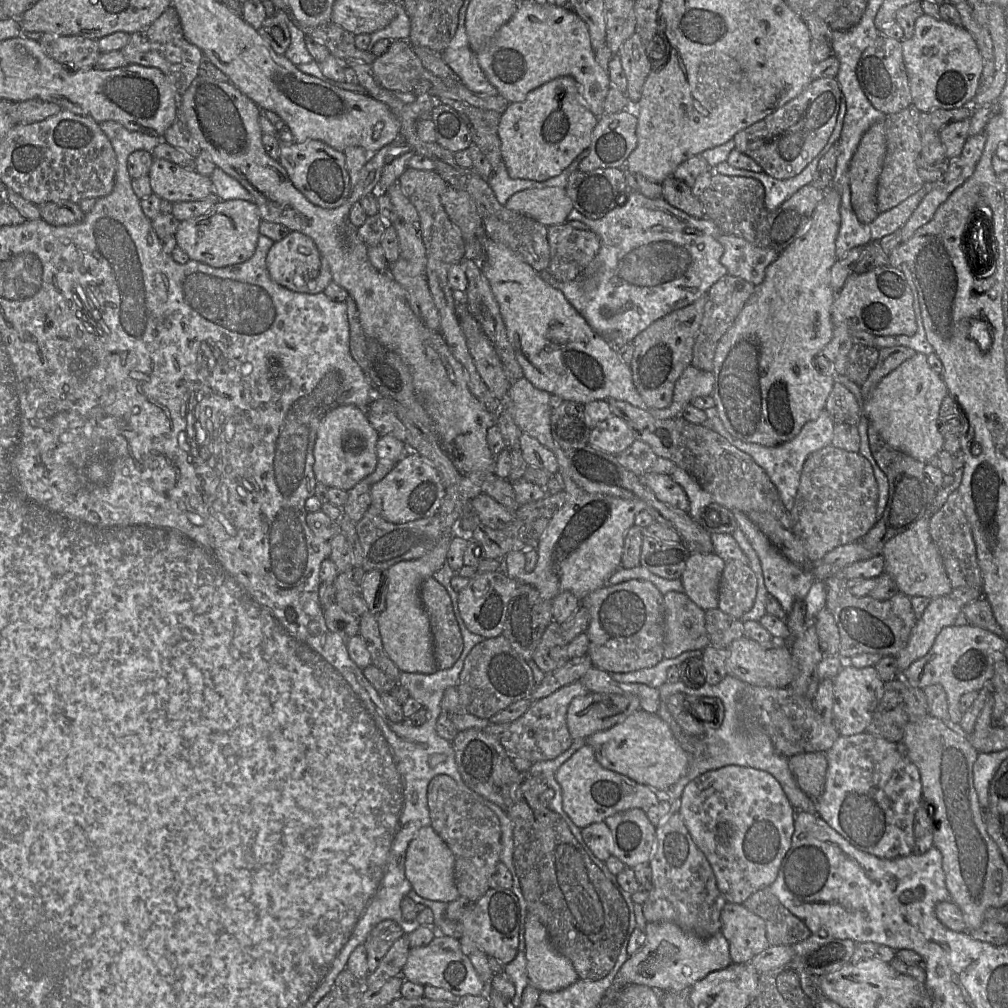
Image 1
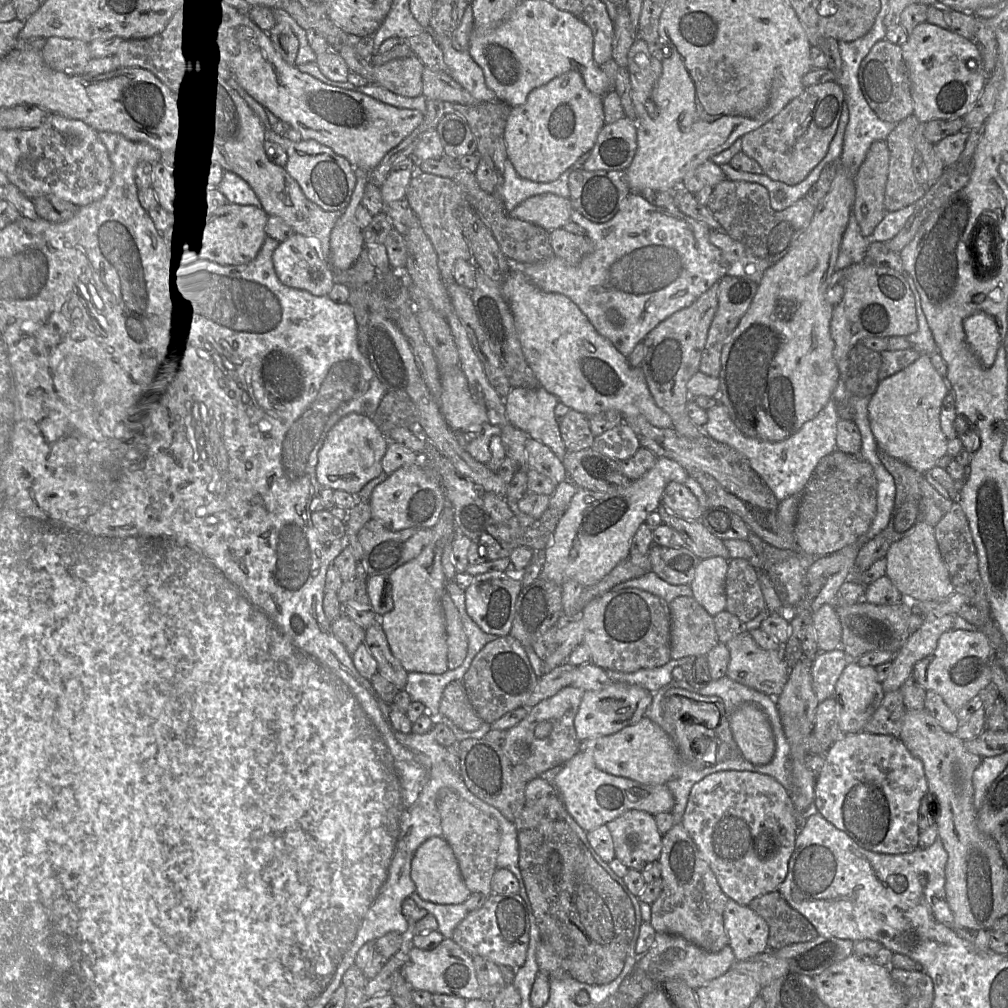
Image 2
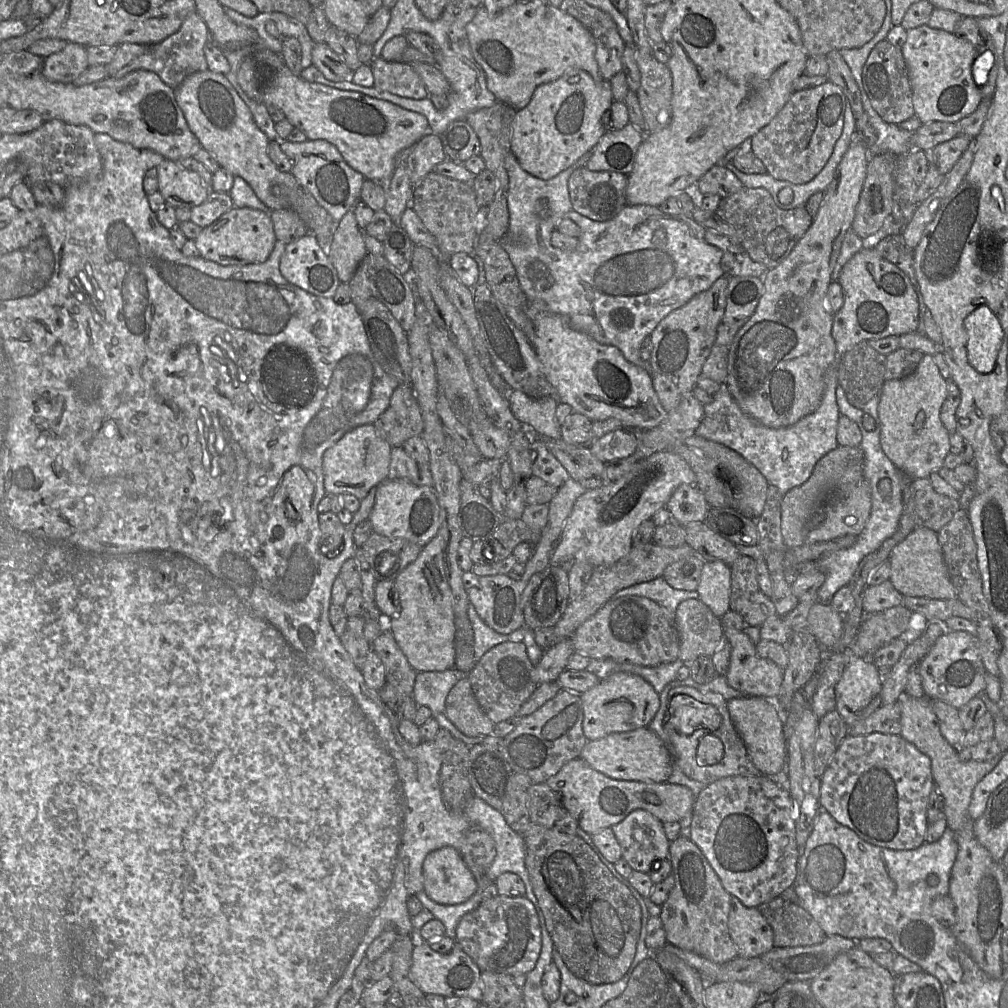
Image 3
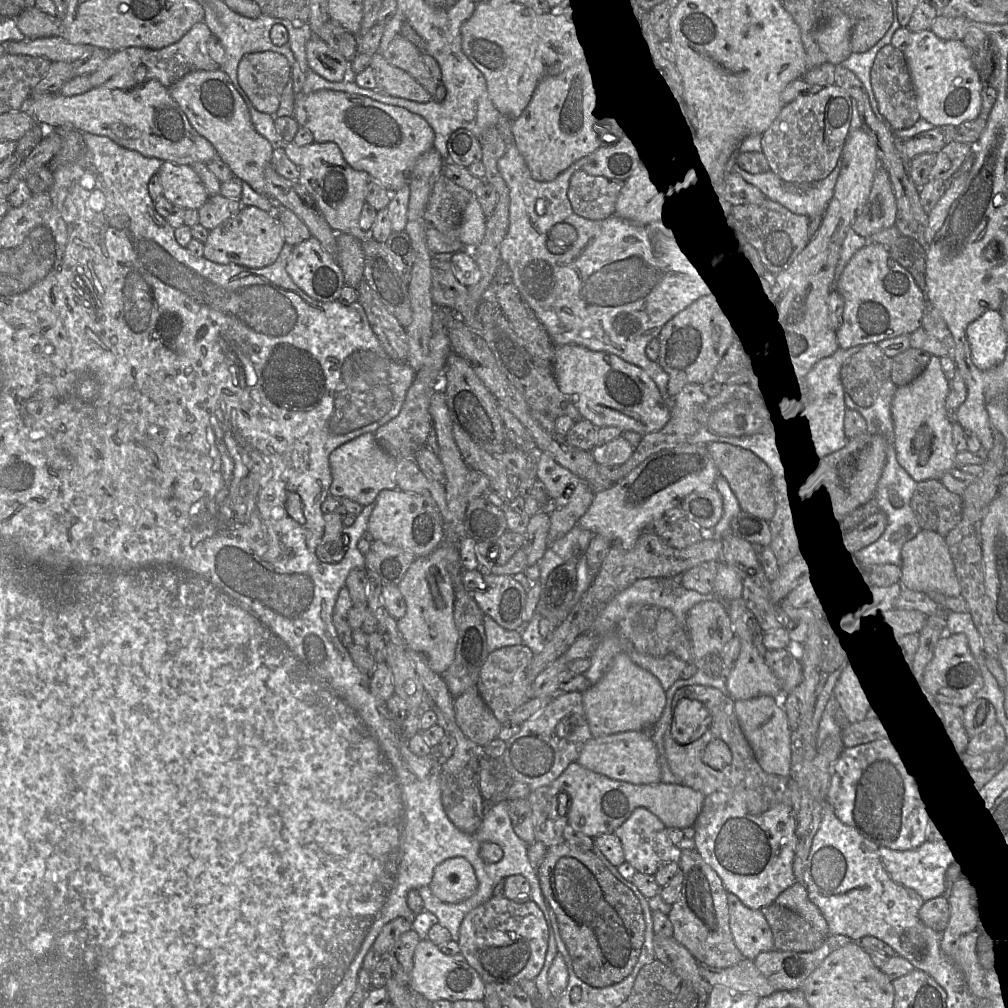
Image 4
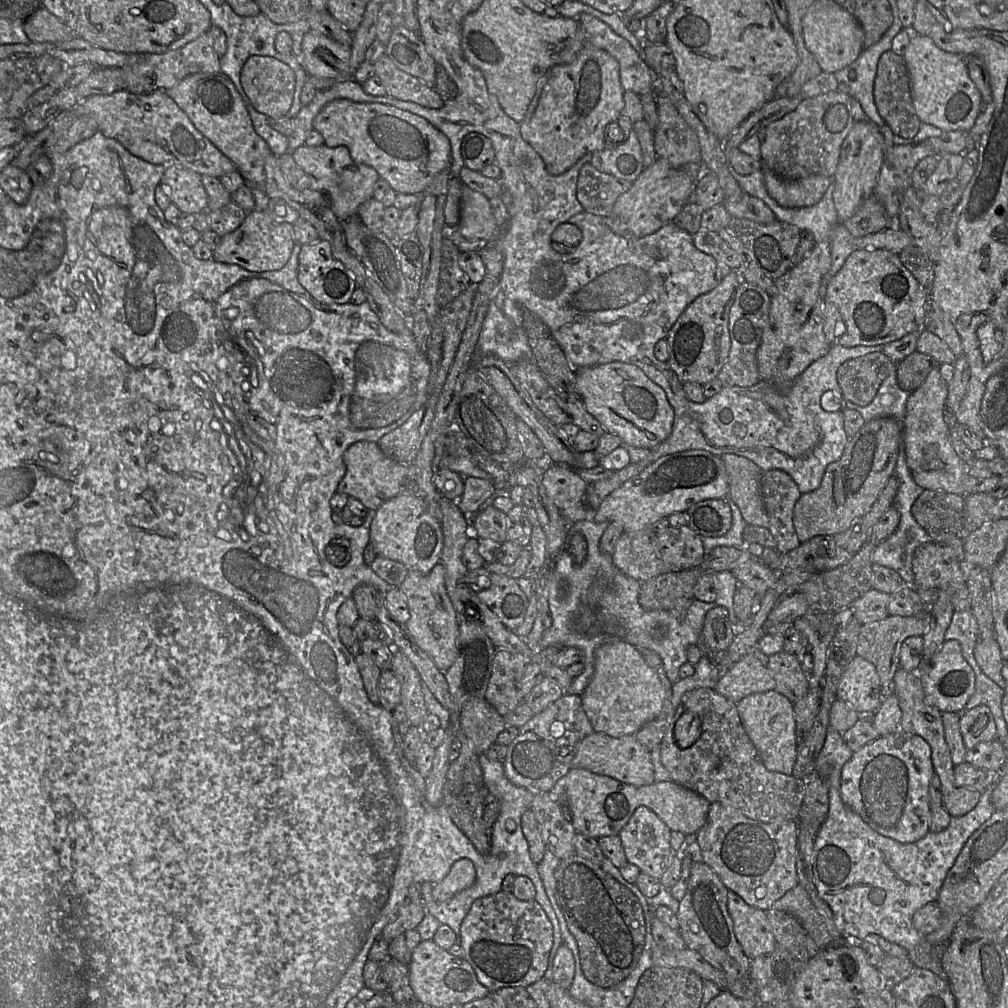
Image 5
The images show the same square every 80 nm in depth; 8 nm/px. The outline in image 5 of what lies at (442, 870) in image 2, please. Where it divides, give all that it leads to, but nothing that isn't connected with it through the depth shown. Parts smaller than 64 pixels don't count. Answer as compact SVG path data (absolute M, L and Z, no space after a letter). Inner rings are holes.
M461 858L453 863L447 875L433 885L433 896L437 901L446 901L455 894L469 888L476 880L476 870L471 860Z

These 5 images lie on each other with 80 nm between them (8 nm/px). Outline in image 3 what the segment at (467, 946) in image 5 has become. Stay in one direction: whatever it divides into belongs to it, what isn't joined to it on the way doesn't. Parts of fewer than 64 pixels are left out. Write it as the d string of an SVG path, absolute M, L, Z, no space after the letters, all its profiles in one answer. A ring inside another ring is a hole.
M498 895L464 915L456 928L456 945L473 960L481 971L491 971L509 976L526 975L536 965L542 947L542 933L536 909L525 896Z

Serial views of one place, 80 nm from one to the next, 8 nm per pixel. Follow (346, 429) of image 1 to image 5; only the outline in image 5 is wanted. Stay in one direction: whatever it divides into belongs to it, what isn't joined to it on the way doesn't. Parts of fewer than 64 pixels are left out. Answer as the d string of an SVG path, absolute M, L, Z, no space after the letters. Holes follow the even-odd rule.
M358 441L345 451L343 459L347 470L338 485L337 492L358 499L368 510L376 511L383 502L402 492L409 465L386 456L377 443Z

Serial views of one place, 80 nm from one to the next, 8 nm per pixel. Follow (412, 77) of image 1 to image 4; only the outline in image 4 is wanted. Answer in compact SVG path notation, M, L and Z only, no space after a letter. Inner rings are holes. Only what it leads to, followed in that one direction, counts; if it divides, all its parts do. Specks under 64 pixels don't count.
M380 53L372 55L378 90L390 96L424 103L433 100L430 94L412 75L386 61Z

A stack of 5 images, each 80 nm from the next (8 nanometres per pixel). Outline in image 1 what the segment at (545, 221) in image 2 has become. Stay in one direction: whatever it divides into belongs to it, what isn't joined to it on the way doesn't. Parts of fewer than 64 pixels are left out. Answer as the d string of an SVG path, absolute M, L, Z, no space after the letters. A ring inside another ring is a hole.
M558 187L532 188L512 195L505 207L528 216L545 227L566 223L574 208L566 189Z

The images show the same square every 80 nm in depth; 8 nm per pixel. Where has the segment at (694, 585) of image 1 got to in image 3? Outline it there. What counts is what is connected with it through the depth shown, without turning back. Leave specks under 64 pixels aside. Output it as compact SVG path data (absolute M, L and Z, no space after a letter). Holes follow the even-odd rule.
M721 561L704 563L696 592L698 599L721 618L730 610L731 570Z

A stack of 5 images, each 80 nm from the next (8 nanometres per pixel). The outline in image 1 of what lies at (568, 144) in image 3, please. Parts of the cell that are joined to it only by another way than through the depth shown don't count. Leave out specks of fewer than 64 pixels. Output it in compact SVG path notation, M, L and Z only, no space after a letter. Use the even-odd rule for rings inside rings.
M571 76L551 80L528 93L523 102L510 103L501 115L498 126L502 162L509 177L544 182L560 175L579 154L589 148L598 119L585 106L578 84Z

